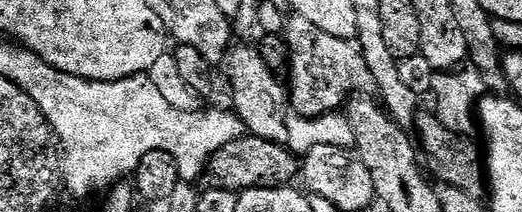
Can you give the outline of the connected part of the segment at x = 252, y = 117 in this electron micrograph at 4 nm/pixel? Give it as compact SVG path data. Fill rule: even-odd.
M253 45L236 46L229 51L229 54L231 53L230 94L234 97L234 105L232 105L234 114L251 135L262 137L266 141L285 143L288 136L287 87L283 83L282 86L278 83L279 75L270 70Z

